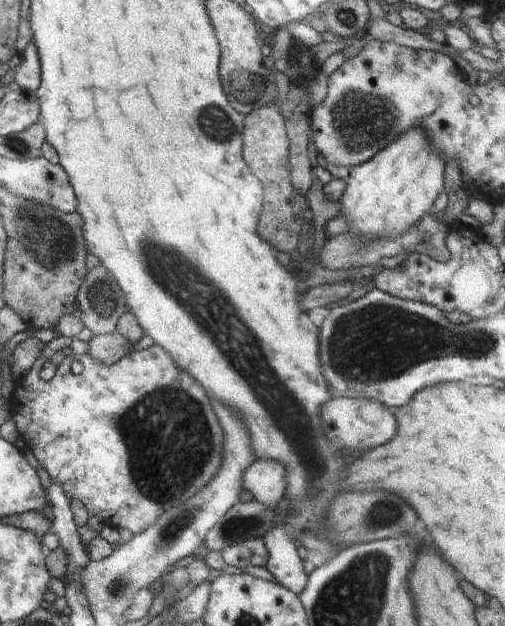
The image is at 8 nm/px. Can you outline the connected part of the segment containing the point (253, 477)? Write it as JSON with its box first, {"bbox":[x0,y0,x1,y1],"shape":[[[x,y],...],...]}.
{"bbox":[242,459,286,509],"shape":[[[257,459],[242,473],[242,489],[248,490],[254,501],[276,509],[286,492],[284,465],[268,459]]]}

